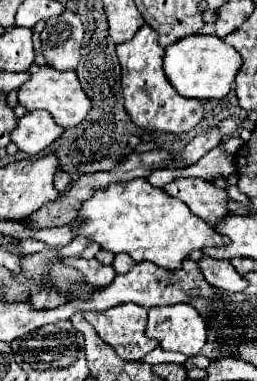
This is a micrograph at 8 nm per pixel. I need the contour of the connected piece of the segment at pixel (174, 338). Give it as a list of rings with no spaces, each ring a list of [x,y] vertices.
[[[189,304],[149,308],[145,334],[159,340],[163,350],[197,356],[207,342],[207,322]]]

